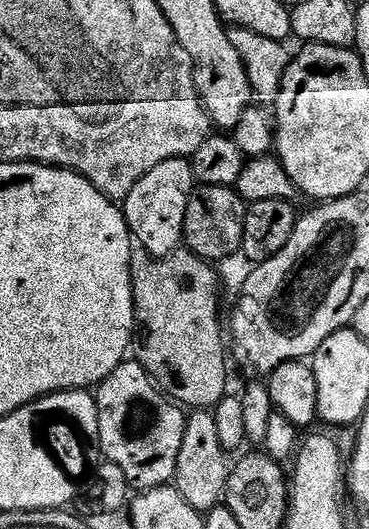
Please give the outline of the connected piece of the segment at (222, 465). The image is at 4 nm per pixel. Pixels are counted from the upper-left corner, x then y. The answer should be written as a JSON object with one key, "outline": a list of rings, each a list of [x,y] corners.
{"outline":[[[194,410],[187,418],[182,446],[176,463],[173,483],[191,507],[202,513],[216,508],[224,498],[226,483],[229,480],[230,464],[227,451],[219,441],[215,419],[208,410]]]}

